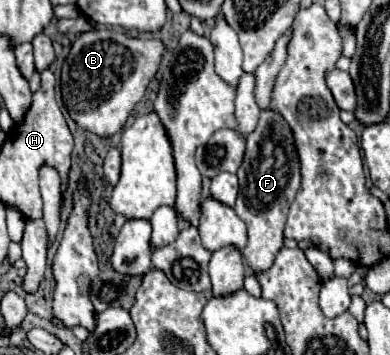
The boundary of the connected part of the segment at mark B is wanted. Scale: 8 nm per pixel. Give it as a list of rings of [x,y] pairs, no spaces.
[[[94,28],[90,32],[78,34],[62,66],[62,98],[68,108],[70,118],[76,120],[78,126],[98,136],[116,134],[124,126],[134,106],[144,98],[150,80],[158,72],[162,56],[164,56],[164,42],[160,38],[134,38],[114,28],[100,28],[100,30]]]

